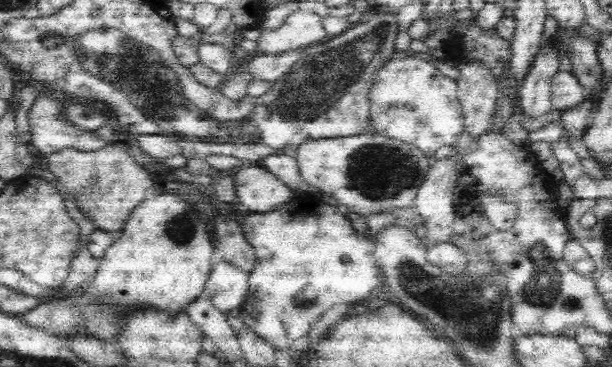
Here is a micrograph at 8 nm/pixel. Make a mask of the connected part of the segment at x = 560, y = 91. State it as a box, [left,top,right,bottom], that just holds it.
[551,72,586,112]

